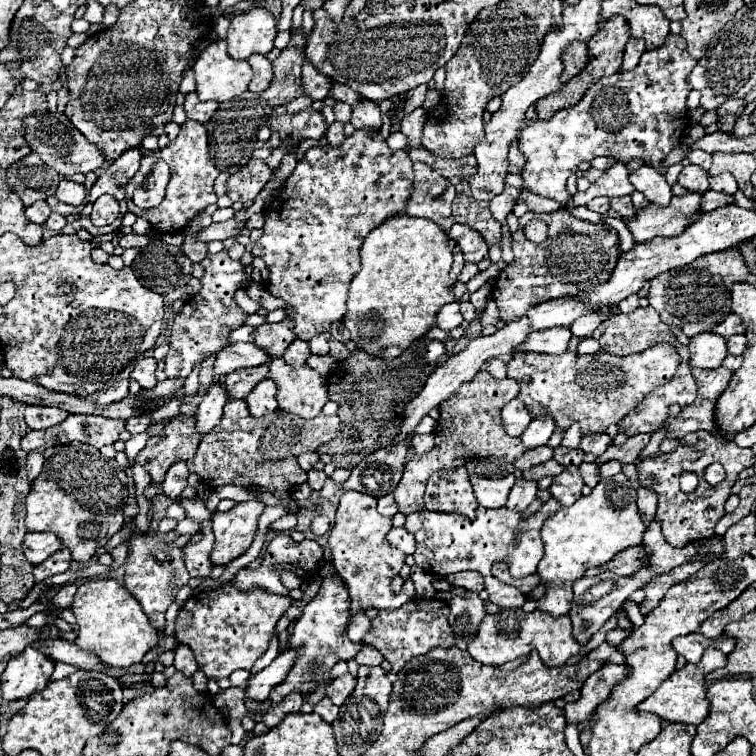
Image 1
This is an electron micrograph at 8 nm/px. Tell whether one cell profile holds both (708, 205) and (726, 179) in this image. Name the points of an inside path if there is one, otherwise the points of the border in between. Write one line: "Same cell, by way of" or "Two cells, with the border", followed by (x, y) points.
Two cells, with the border (710, 189), (716, 190), (717, 192), (729, 196), (733, 195)

